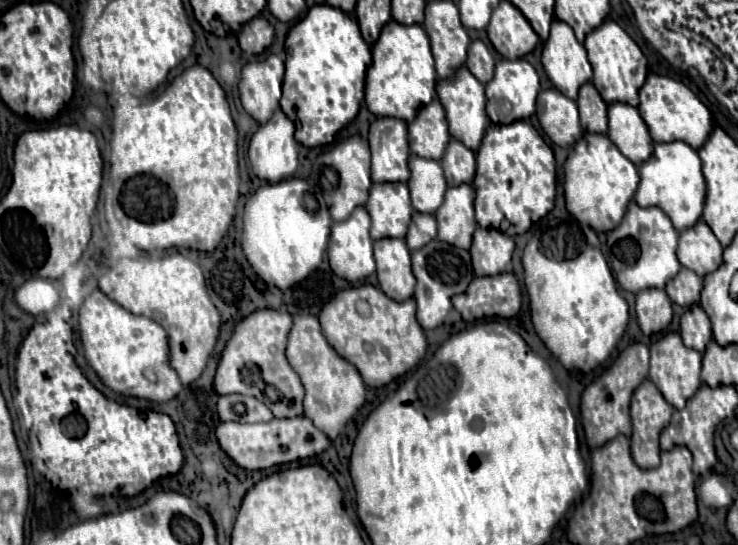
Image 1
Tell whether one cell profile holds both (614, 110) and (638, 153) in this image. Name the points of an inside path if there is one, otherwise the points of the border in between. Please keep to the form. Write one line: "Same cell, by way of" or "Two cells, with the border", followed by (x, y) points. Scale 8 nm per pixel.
Same cell, by way of (632, 119), (630, 150)

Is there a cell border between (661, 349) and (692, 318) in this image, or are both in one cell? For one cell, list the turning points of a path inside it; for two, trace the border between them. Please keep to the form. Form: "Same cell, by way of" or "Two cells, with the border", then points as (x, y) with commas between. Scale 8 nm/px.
Two cells, with the border (678, 332), (680, 333), (683, 343), (687, 347), (695, 349), (695, 351), (698, 351), (702, 354)

